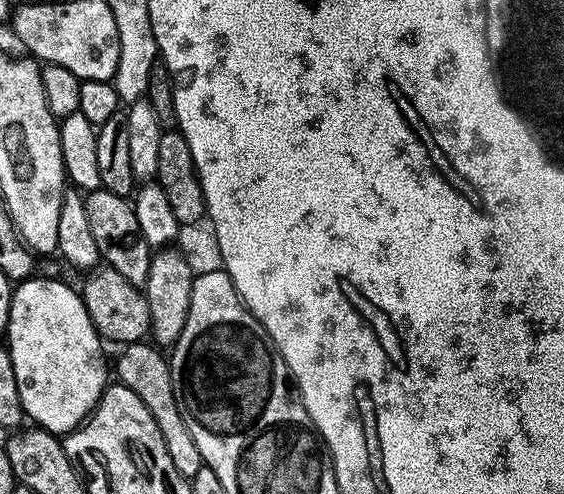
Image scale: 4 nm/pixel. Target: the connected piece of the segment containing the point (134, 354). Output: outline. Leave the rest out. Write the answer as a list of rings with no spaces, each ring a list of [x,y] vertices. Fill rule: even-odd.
[[[146,340],[123,345],[121,350],[117,381],[132,388],[132,392],[136,392],[136,396],[140,396],[140,400],[148,404],[148,412],[152,412],[156,428],[160,428],[160,436],[164,436],[168,456],[172,456],[172,464],[176,464],[176,472],[180,472],[180,476],[185,478],[194,478],[204,463],[200,456],[200,448],[196,448],[196,440],[192,440],[192,432],[188,432],[188,424],[184,424],[184,416],[180,416],[167,355],[157,345]]]

